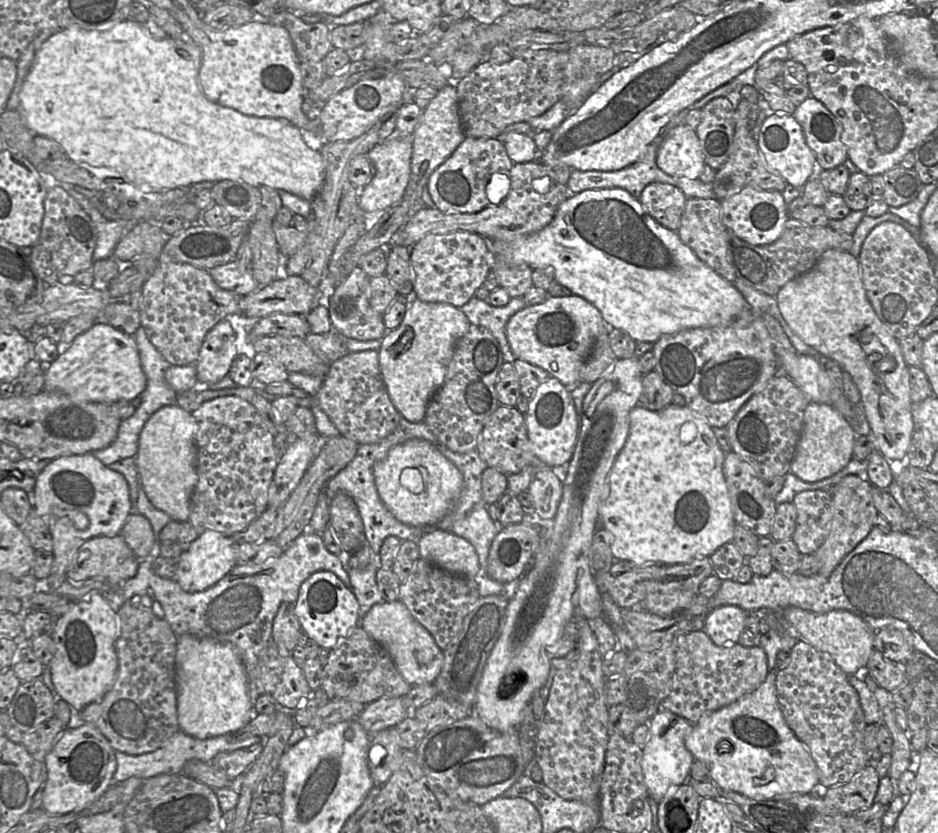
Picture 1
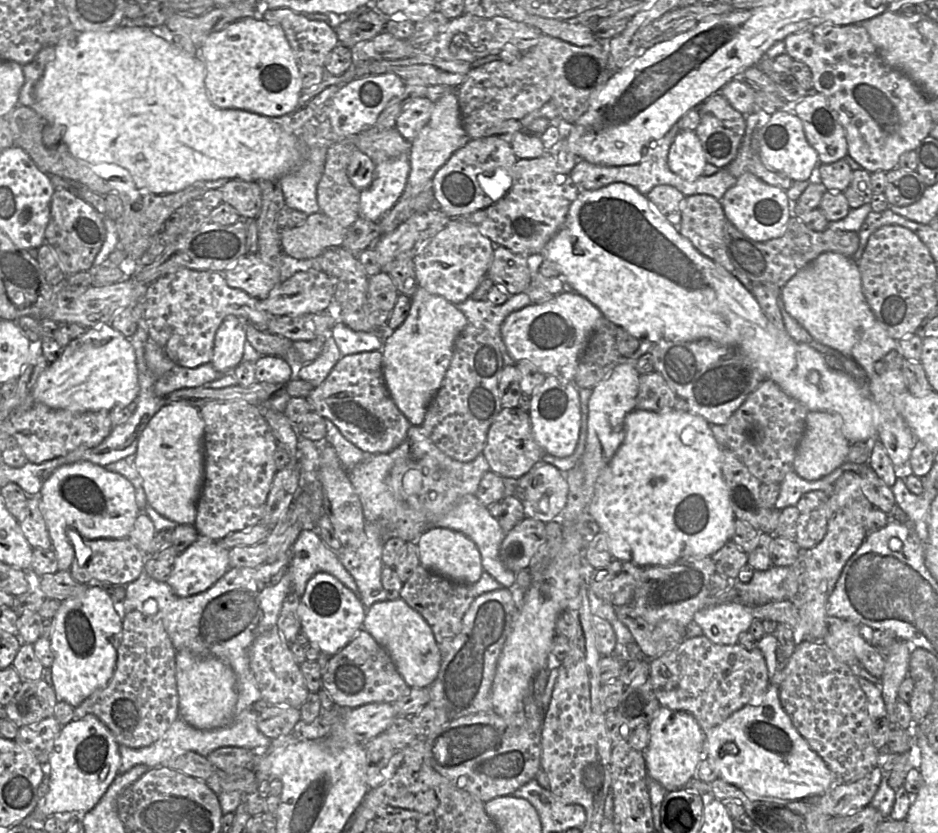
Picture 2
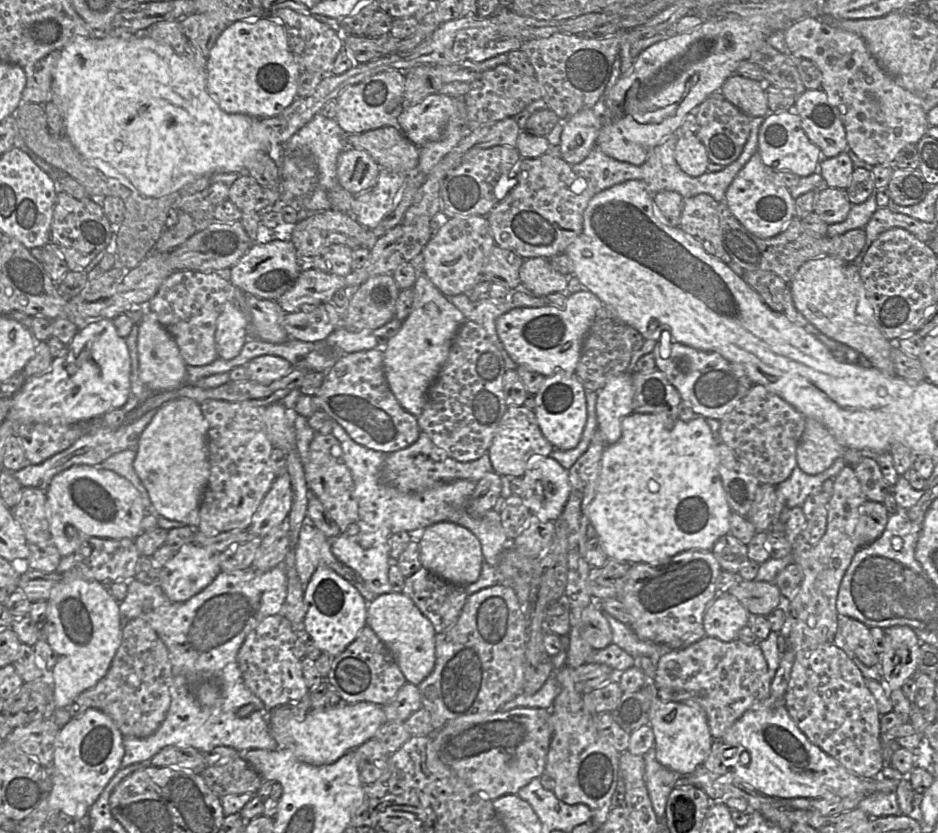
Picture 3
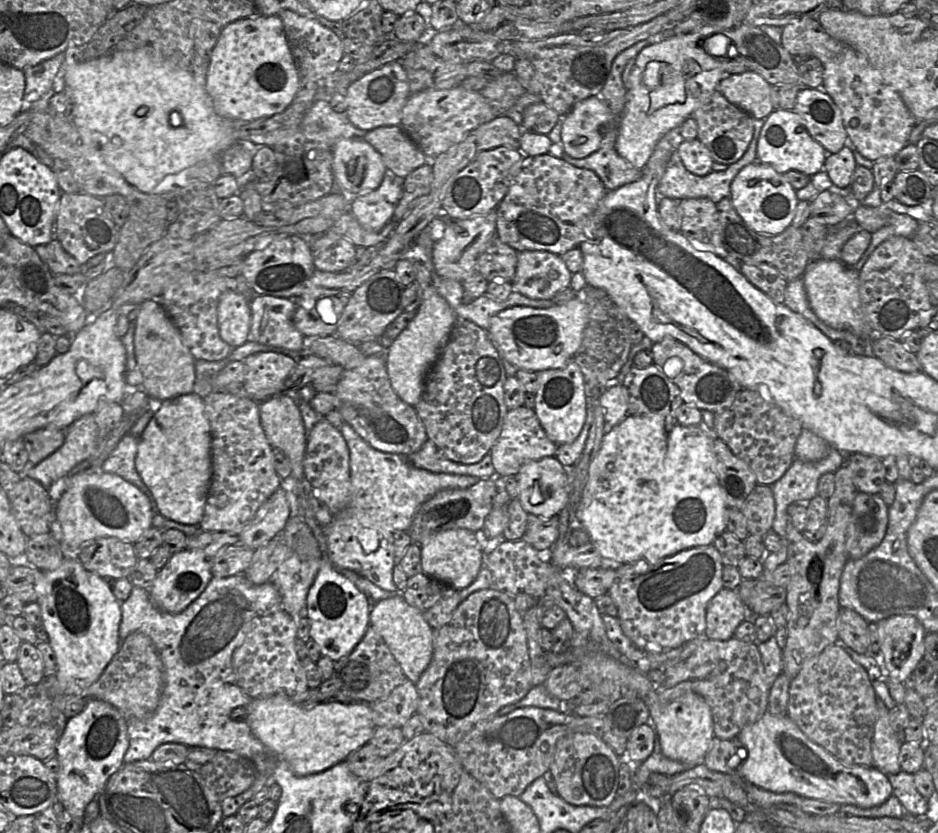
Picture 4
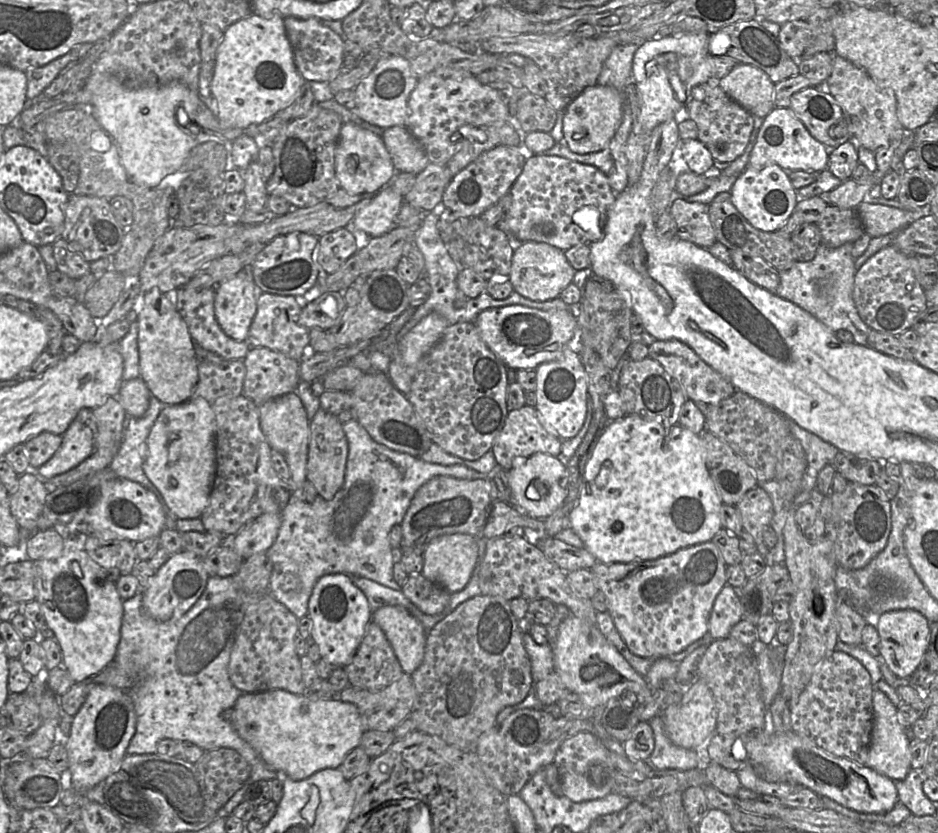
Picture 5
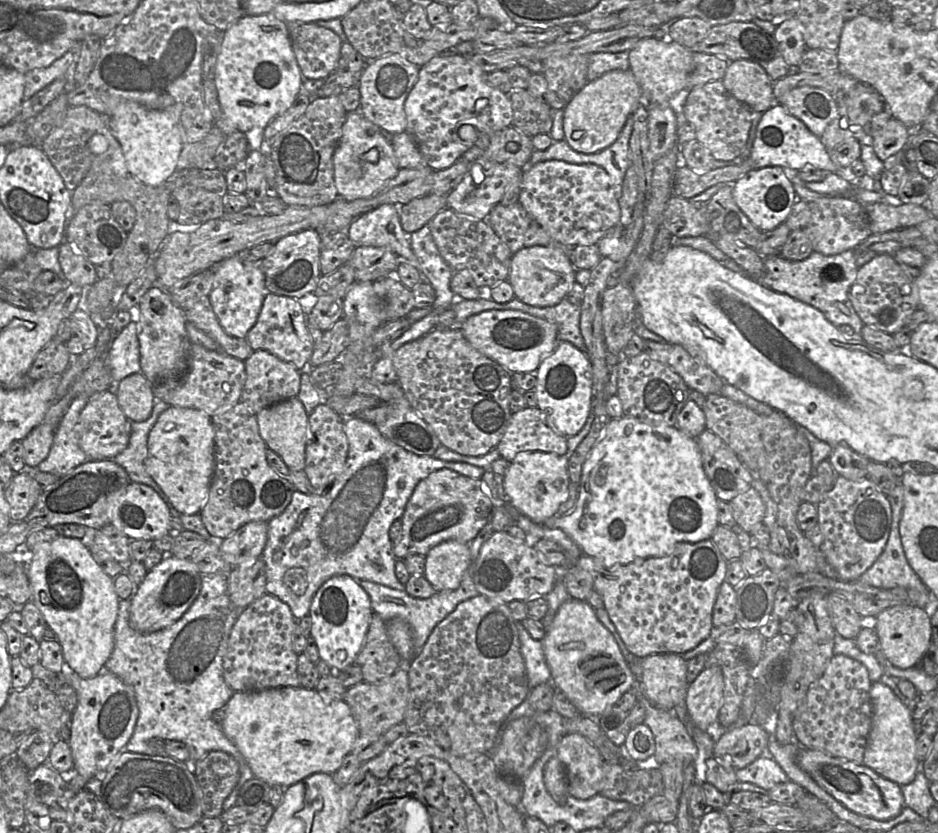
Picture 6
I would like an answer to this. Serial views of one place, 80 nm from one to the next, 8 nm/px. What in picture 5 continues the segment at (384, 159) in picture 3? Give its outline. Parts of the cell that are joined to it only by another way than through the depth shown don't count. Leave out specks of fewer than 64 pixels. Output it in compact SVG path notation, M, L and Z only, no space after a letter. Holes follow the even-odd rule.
M404 126L385 128L380 137L391 157L396 172L417 175L429 163L420 143Z

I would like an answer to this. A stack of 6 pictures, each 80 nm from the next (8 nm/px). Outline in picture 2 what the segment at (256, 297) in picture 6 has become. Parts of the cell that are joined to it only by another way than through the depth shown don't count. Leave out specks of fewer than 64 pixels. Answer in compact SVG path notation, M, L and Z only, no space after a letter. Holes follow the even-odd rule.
M227 316L215 334L212 366L220 373L232 373L242 361L246 343L245 322L235 316Z

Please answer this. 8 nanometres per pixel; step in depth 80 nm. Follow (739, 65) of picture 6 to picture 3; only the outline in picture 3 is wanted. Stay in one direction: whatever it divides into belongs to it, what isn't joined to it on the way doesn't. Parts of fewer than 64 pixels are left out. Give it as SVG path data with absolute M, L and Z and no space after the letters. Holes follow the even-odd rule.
M733 74L720 91L731 104L751 118L765 117L770 113L764 82Z

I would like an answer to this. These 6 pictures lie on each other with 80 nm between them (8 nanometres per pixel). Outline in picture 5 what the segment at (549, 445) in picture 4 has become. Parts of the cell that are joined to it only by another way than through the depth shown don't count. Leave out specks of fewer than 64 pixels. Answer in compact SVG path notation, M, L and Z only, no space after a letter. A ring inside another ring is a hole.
M525 405L508 412L492 451L498 466L509 471L517 457L528 458L535 453L559 457L562 441L542 425L536 407Z

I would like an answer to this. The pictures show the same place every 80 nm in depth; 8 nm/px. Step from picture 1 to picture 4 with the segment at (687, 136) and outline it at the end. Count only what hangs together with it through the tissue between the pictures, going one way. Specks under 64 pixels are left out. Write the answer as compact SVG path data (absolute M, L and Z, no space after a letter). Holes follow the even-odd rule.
M698 138L677 140L676 152L685 169L697 176L707 175L712 171L712 158L706 146Z

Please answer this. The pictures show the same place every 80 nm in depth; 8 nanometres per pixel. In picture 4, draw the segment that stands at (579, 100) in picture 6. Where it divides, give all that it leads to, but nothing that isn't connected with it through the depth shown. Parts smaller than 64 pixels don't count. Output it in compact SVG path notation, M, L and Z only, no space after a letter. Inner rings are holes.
M600 95L590 96L578 102L564 117L561 145L572 158L581 159L597 151L605 132L616 124L615 115Z

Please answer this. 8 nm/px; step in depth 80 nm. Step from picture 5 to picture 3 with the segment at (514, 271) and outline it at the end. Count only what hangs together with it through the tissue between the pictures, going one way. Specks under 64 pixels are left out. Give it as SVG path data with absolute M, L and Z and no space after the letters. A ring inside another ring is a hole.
M544 257L524 259L520 280L520 288L536 297L567 291L568 276L556 271Z

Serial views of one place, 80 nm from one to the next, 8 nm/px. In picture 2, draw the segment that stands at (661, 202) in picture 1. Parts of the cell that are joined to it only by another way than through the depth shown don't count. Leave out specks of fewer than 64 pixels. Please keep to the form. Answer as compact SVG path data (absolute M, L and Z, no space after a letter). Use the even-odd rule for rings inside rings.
M670 185L655 186L647 195L653 208L673 226L681 221L682 203L685 196Z

